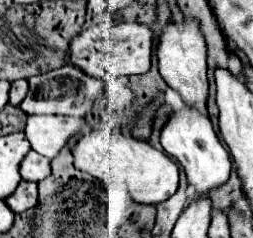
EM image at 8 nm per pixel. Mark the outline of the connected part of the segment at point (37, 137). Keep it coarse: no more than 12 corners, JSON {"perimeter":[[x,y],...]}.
{"perimeter":[[31,115],[25,137],[31,149],[53,159],[85,121]]}

